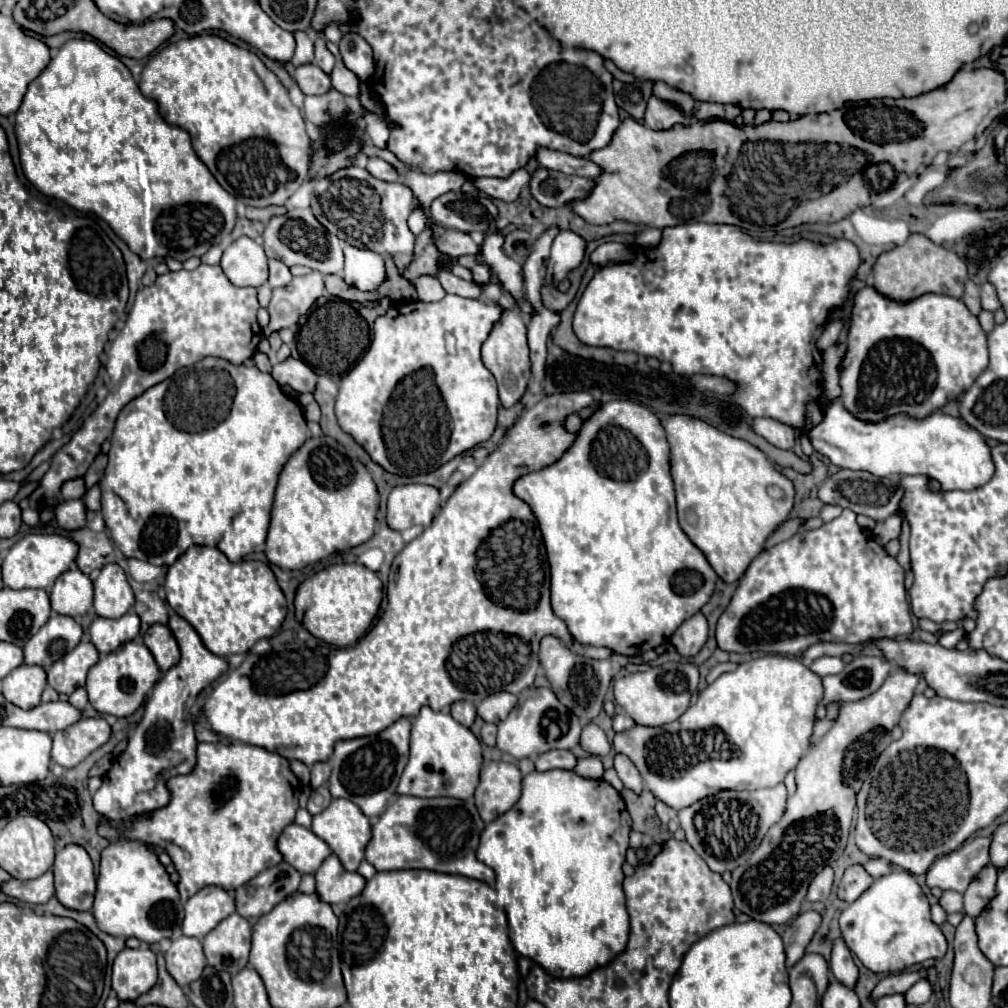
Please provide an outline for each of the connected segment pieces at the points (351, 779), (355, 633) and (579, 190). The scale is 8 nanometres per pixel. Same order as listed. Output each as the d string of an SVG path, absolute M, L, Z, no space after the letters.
M402 717L378 735L338 741L334 755L330 757L330 793L332 797L344 797L354 801L364 815L380 815L392 795L396 793L400 775L408 761L410 743L410 719Z
M343 563L322 569L300 583L296 591L296 617L318 639L348 647L354 645L370 629L382 601L382 581L374 571L360 563Z
M540 167L532 173L528 187L530 187L532 197L540 205L562 207L564 203L570 203L576 197L584 197L592 187L592 181Z

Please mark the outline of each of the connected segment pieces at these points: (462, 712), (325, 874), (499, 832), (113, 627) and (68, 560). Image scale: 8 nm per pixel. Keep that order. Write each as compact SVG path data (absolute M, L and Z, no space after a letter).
M456 701L456 703L452 705L452 717L454 717L458 723L470 727L470 725L474 723L474 719L476 719L476 707L474 707L470 701Z
M332 853L316 871L316 893L326 903L348 903L362 893L366 879L356 871L346 871L338 857Z
M552 769L552 771L532 771L526 775L522 785L522 797L520 801L502 817L494 819L492 823L486 825L486 829L480 835L480 847L476 851L476 857L492 867L496 871L496 893L498 893L498 903L504 903L504 911L508 917L510 927L510 941L516 947L516 951L524 957L530 957L532 961L540 963L550 975L554 977L584 977L592 973L596 967L608 965L618 953L624 951L626 941L628 941L628 913L624 905L624 893L622 893L622 863L626 859L626 849L628 849L628 835L630 835L630 815L626 811L626 805L622 797L616 793L612 785L606 781L592 781L576 775L574 771L562 771L562 769Z
M126 613L118 619L96 617L90 625L92 643L100 653L110 653L122 643L132 641L140 631L140 617L136 613Z
M58 533L26 535L8 551L8 555L2 561L4 585L10 589L28 589L28 587L48 589L54 585L60 573L70 569L70 565L78 557L78 551L80 551L78 543L74 543L68 535L58 535Z

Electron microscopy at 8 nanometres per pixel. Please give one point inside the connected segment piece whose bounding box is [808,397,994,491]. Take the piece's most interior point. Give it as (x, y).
(940, 446)

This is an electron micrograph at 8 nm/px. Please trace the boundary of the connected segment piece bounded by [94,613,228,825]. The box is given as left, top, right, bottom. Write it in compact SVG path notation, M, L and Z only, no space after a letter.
M174 613L170 615L168 627L178 641L182 659L154 685L144 717L140 725L130 733L128 749L112 763L110 771L104 775L104 783L94 793L94 809L100 815L108 817L114 825L128 825L134 815L150 813L170 801L166 785L158 783L164 783L170 775L188 773L196 763L198 741L194 737L192 717L188 709L196 703L196 697L204 687L208 687L228 671L226 659L208 651L196 629L186 619Z

